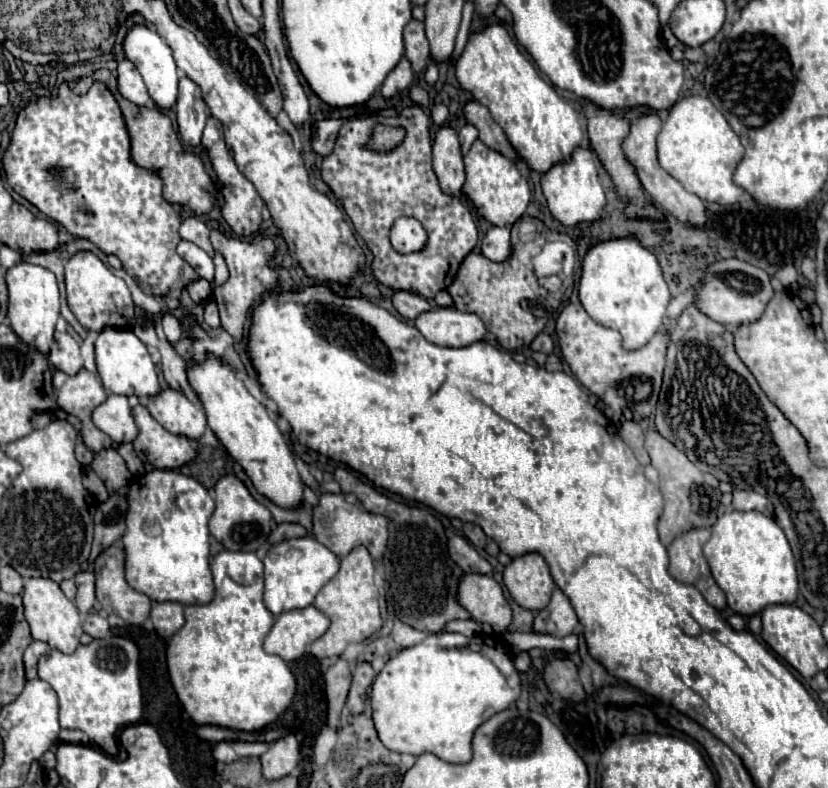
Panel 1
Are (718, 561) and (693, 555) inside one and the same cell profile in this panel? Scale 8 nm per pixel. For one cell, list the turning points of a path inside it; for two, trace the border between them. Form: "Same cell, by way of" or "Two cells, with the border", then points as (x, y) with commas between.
Two cells, with the border (710, 529), (711, 537), (703, 546), (703, 554), (708, 562), (712, 579), (715, 579), (719, 588), (725, 593), (728, 604), (727, 610)

